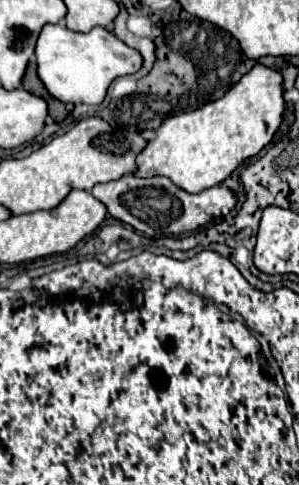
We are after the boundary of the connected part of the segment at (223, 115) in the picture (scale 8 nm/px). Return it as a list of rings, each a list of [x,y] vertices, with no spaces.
[[[255,64],[223,98],[199,110],[167,118],[157,136],[137,156],[135,176],[167,176],[189,194],[199,194],[221,184],[245,160],[257,156],[283,124],[283,78],[277,70]]]

